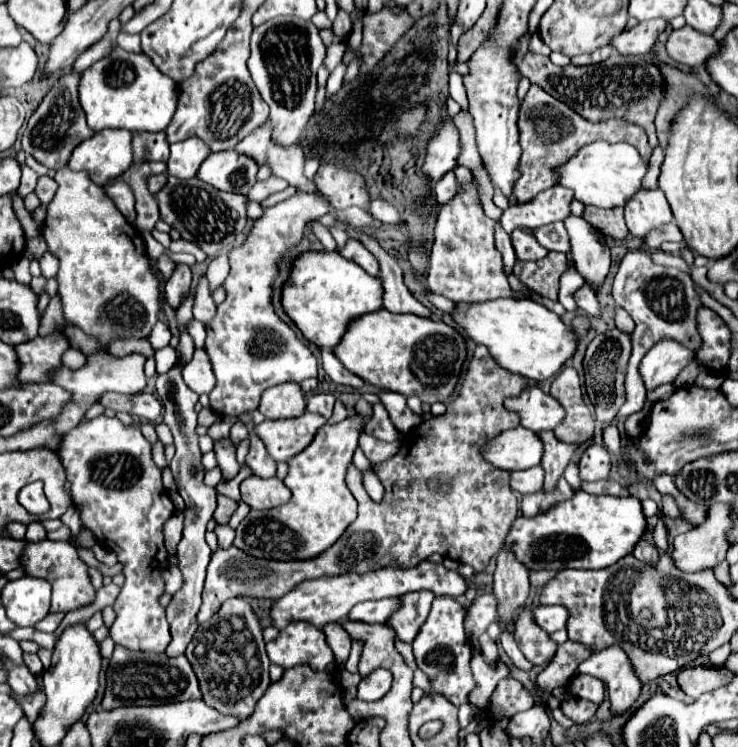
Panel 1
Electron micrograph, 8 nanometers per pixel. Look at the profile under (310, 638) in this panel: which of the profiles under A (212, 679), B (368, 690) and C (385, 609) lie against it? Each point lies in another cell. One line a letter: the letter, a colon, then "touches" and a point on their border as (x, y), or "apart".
A: touches (267, 653)
B: apart
C: apart

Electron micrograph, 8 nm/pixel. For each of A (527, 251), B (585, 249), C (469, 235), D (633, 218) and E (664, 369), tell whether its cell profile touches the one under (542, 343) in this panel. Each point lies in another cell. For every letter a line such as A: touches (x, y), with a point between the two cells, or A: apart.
A: apart
B: apart
C: touches (490, 300)
D: apart
E: apart

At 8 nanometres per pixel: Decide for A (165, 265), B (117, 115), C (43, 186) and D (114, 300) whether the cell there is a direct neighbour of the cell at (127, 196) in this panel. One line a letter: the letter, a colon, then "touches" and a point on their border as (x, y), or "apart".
A: apart
B: apart
C: apart
D: touches (117, 207)

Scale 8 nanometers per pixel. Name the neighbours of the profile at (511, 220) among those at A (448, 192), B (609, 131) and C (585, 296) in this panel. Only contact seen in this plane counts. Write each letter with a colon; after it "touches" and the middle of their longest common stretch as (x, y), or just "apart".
A: apart
B: touches (535, 195)
C: apart

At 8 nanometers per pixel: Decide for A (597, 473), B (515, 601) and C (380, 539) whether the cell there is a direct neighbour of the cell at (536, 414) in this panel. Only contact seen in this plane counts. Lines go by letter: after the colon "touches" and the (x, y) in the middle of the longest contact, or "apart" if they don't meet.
A: apart
B: apart
C: touches (514, 396)

